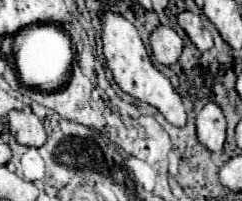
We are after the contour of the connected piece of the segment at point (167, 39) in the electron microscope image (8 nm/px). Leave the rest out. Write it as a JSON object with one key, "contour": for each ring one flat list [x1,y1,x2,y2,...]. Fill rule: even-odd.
{"contour":[[158,26,152,32,150,46,152,46,154,58,164,66,176,64,182,54,182,38,168,26]]}

